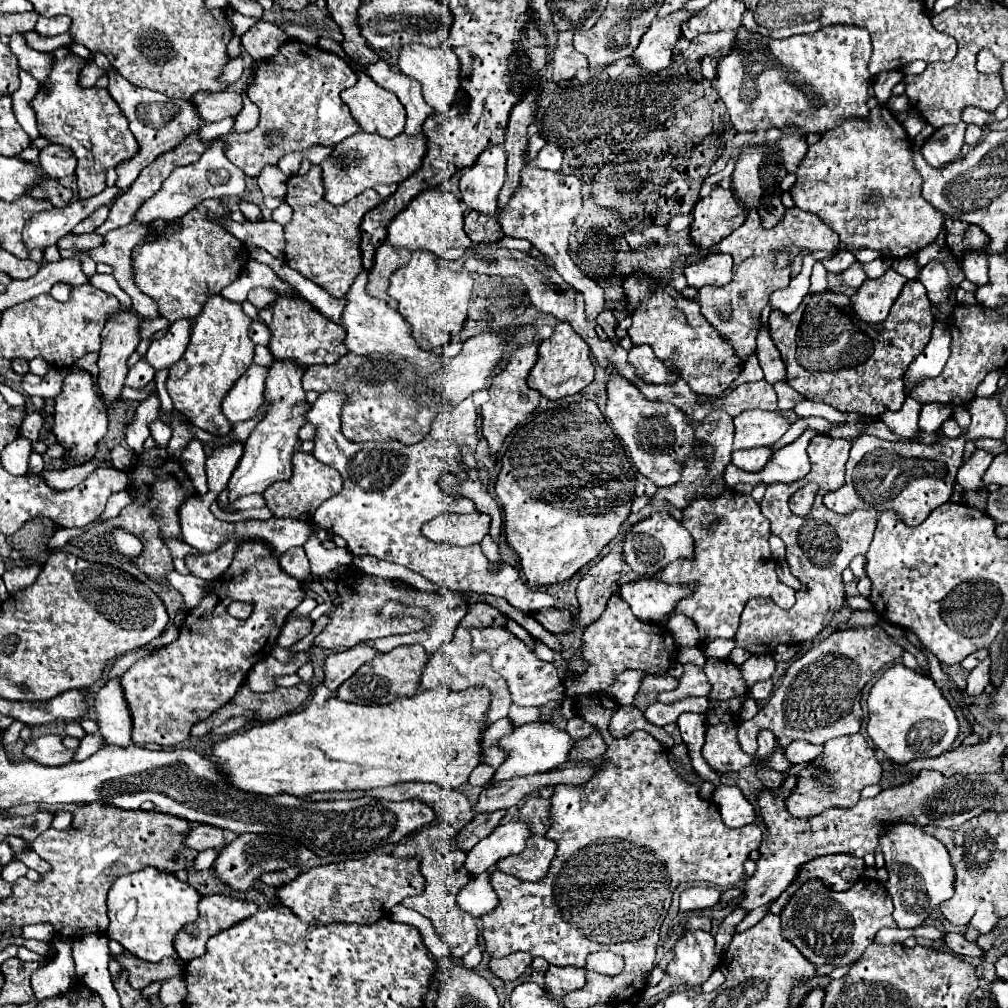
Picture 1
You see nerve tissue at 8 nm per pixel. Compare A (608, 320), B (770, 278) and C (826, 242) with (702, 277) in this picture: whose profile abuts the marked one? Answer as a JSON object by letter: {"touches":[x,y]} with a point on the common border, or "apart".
{"A":"apart","B":{"touches":[720,286]},"C":{"touches":[728,254]}}

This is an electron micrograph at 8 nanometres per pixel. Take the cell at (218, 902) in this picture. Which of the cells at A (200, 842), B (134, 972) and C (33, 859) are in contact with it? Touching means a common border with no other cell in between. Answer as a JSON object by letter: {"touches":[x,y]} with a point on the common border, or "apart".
{"A":"apart","B":{"touches":[180,957]},"C":"apart"}

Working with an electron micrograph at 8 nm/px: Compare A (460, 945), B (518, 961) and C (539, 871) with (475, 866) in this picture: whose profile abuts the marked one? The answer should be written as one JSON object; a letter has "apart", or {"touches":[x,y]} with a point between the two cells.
{"A":{"touches":[464,866]},"B":"apart","C":{"touches":[516,853]}}

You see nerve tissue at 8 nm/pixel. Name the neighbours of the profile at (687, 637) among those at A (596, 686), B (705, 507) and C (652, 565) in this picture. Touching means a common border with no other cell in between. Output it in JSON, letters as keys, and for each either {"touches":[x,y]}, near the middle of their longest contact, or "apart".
{"A":{"touches":[671,635]},"B":{"touches":[693,621]},"C":"apart"}

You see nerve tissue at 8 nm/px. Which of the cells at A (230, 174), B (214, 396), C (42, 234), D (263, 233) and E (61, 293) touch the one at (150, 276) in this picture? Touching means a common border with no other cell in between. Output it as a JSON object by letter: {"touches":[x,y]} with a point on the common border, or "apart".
{"A":{"touches":[194,206]},"B":{"touches":[205,302]},"C":"apart","D":{"touches":[232,233]},"E":"apart"}

